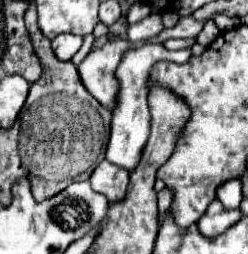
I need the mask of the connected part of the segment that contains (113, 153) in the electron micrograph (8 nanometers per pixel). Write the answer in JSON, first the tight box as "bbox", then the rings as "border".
{"bbox":[106,46,192,172],"border":[[[142,46],[142,48],[130,48],[124,56],[122,62],[116,70],[116,76],[120,80],[120,100],[118,106],[112,110],[112,134],[110,134],[110,142],[106,148],[106,160],[112,164],[118,164],[120,168],[126,168],[128,172],[132,172],[140,158],[142,158],[142,150],[148,142],[150,136],[150,108],[148,108],[148,74],[150,68],[158,62],[158,60],[172,60],[172,62],[186,62],[192,56],[190,48],[182,48],[176,52],[166,50],[164,46]]]}

